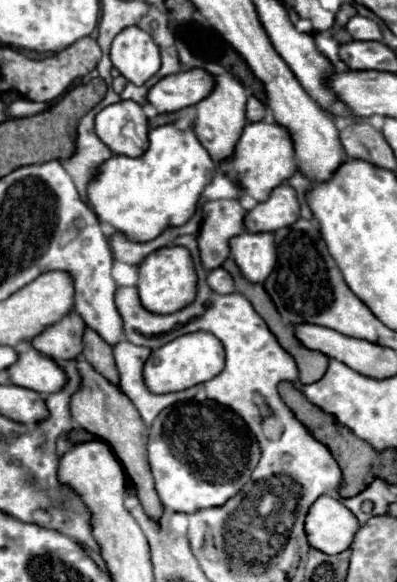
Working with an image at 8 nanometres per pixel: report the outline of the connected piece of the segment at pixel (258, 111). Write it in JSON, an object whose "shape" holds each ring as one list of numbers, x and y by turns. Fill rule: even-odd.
{"shape":[[254,95,248,97,248,109,246,109,246,117,248,121,262,121,266,115,266,107,262,101,258,101]]}

